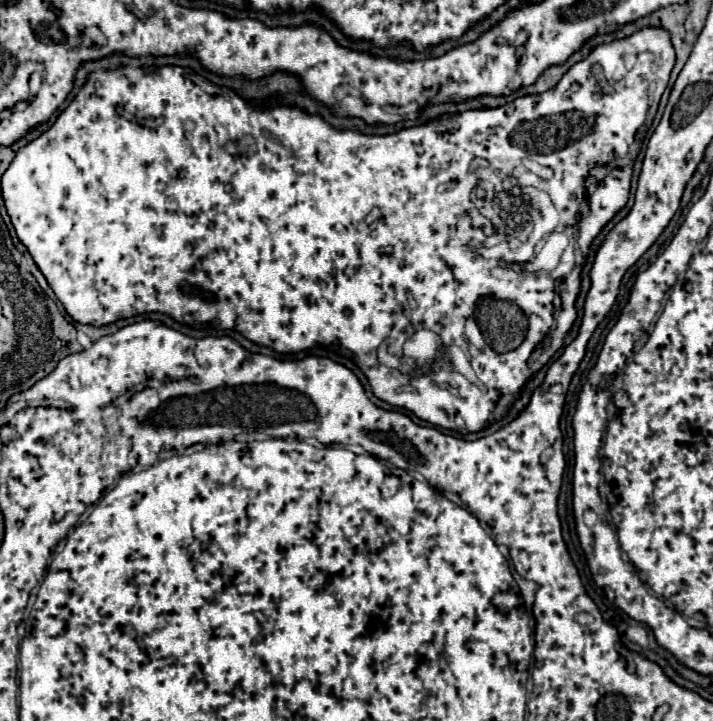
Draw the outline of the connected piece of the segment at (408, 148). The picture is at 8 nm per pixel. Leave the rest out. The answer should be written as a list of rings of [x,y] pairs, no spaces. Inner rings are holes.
[[[640,28],[638,32],[634,32],[634,34],[630,34],[630,36],[622,38],[622,40],[614,40],[614,42],[596,46],[584,60],[580,60],[578,64],[574,64],[574,66],[560,78],[560,82],[558,82],[552,90],[548,90],[548,92],[544,92],[544,94],[522,96],[522,98],[516,98],[516,100],[508,102],[508,104],[504,104],[504,106],[498,106],[498,108],[466,110],[466,112],[450,114],[450,116],[448,116],[448,114],[442,114],[442,116],[438,116],[436,120],[426,122],[426,124],[422,124],[422,126],[402,128],[400,132],[384,134],[384,136],[368,136],[368,134],[362,134],[362,132],[356,132],[356,130],[336,130],[336,128],[330,126],[320,114],[308,114],[306,110],[302,110],[302,108],[298,108],[298,106],[272,104],[272,102],[264,102],[264,104],[260,104],[260,106],[254,106],[252,102],[244,100],[242,96],[238,96],[238,94],[236,94],[234,90],[230,90],[230,88],[212,88],[210,92],[204,92],[192,78],[188,78],[186,70],[180,68],[180,66],[170,66],[170,64],[166,64],[166,66],[154,66],[154,64],[150,64],[150,66],[144,66],[144,68],[118,66],[118,68],[110,68],[110,70],[96,70],[96,72],[90,72],[90,74],[88,74],[84,86],[78,90],[78,94],[76,94],[74,100],[68,104],[68,108],[64,108],[64,110],[60,112],[60,116],[56,118],[56,122],[54,122],[44,134],[40,134],[36,140],[28,142],[24,148],[20,148],[20,150],[16,152],[12,164],[8,166],[8,170],[6,170],[4,176],[2,176],[2,198],[4,198],[4,204],[6,204],[8,216],[10,216],[10,220],[12,220],[12,226],[14,226],[14,230],[16,230],[16,234],[18,234],[18,240],[26,246],[26,250],[28,250],[30,256],[32,256],[32,260],[36,262],[36,266],[40,268],[40,272],[42,272],[44,278],[48,280],[50,288],[54,290],[56,298],[62,302],[62,306],[66,308],[66,312],[72,316],[74,322],[90,324],[90,326],[106,326],[106,324],[112,324],[112,322],[116,322],[116,320],[120,320],[120,318],[130,318],[130,316],[136,316],[136,314],[160,312],[160,314],[170,316],[170,318],[176,320],[178,324],[188,324],[188,320],[190,320],[190,324],[194,324],[194,328],[212,328],[212,324],[214,324],[214,326],[218,324],[218,326],[224,328],[224,330],[236,330],[236,332],[240,332],[242,336],[246,336],[250,342],[254,342],[254,344],[258,344],[258,346],[268,346],[268,348],[272,348],[274,352],[280,352],[280,354],[304,352],[304,350],[310,350],[310,348],[316,348],[316,346],[338,346],[340,350],[346,350],[346,352],[350,352],[352,356],[356,356],[358,366],[360,366],[360,370],[364,372],[364,376],[368,378],[368,384],[370,384],[370,388],[372,388],[372,392],[374,392],[376,398],[380,398],[380,400],[384,400],[384,402],[388,402],[388,404],[392,404],[392,406],[400,406],[400,408],[404,408],[404,410],[416,414],[420,420],[430,422],[430,424],[440,426],[440,428],[448,428],[448,430],[454,430],[454,428],[456,428],[456,416],[460,416],[460,418],[466,422],[466,432],[480,432],[480,430],[484,430],[486,426],[490,426],[490,424],[494,424],[494,422],[500,422],[504,416],[508,416],[508,412],[510,412],[512,404],[518,400],[518,396],[520,396],[524,384],[528,384],[530,378],[532,378],[542,366],[546,366],[546,362],[564,346],[564,340],[566,340],[566,336],[568,336],[572,324],[574,324],[576,318],[578,318],[574,306],[576,306],[576,298],[578,298],[578,294],[580,294],[580,284],[582,284],[580,272],[582,272],[582,266],[584,266],[584,262],[586,262],[590,244],[592,244],[592,240],[602,232],[602,228],[616,216],[616,212],[620,212],[620,210],[626,206],[628,196],[630,196],[630,178],[632,178],[632,170],[630,170],[630,168],[618,170],[618,172],[610,172],[610,174],[602,180],[602,184],[598,186],[598,190],[596,190],[592,196],[588,196],[588,172],[590,172],[592,168],[596,168],[596,166],[608,164],[610,160],[616,160],[616,158],[626,156],[626,154],[628,154],[628,148],[630,148],[630,142],[636,140],[638,130],[650,128],[650,126],[652,126],[654,116],[656,116],[656,110],[658,110],[658,104],[660,104],[660,98],[662,98],[662,94],[664,94],[666,86],[668,86],[668,80],[670,80],[670,72],[672,72],[672,68],[674,68],[674,62],[676,62],[676,52],[674,52],[674,48],[672,48],[672,40],[670,40],[668,32],[664,32],[664,28]],[[572,110],[580,112],[582,118],[550,118],[550,116],[560,116],[560,114],[566,114],[566,112],[572,112]],[[474,158],[484,158],[484,160],[488,160],[490,166],[488,166],[488,168],[472,168],[472,160],[474,160]],[[524,158],[534,158],[534,160],[540,162],[542,166],[550,166],[550,168],[554,170],[554,178],[552,178],[552,180],[540,180],[540,178],[536,178],[532,172],[528,172],[528,170],[524,168],[524,164],[522,164]],[[516,184],[518,184],[518,186],[536,186],[536,188],[548,192],[550,198],[552,198],[552,202],[554,202],[554,206],[556,206],[558,212],[560,212],[558,230],[564,232],[564,234],[570,238],[570,246],[566,248],[566,252],[564,252],[564,256],[562,256],[558,268],[552,270],[552,272],[534,272],[534,274],[522,276],[522,274],[516,274],[510,266],[502,266],[498,260],[486,260],[484,256],[478,256],[478,254],[472,250],[472,248],[480,248],[480,246],[472,244],[472,240],[469,240],[469,235],[475,235],[473,237],[485,237],[484,244],[486,244],[487,240],[487,247],[497,245],[501,239],[495,238],[495,235],[484,235],[484,230],[480,230],[484,229],[484,227],[475,228],[472,226],[473,224],[468,210],[470,210],[470,208],[478,208],[480,214],[488,218],[493,227],[497,228],[499,231],[504,231],[504,229],[507,228],[507,225],[502,225],[499,213],[501,211],[509,212],[512,206],[509,205],[506,208],[502,208],[500,205],[502,204],[502,196],[500,196],[500,194],[514,194],[514,192],[516,192]],[[584,202],[588,202],[588,216],[582,218],[582,204],[584,204]],[[374,206],[378,206],[378,208],[382,210],[384,218],[382,218],[380,210],[376,208],[376,220],[365,220],[364,222],[366,214],[368,214]],[[556,296],[560,296],[560,310],[554,308],[554,298],[556,298]],[[394,324],[400,324],[400,326],[406,326],[406,328],[412,326],[414,330],[418,330],[418,328],[434,330],[434,332],[438,332],[438,334],[442,336],[442,340],[446,346],[458,346],[458,348],[462,348],[464,354],[466,354],[466,358],[470,360],[472,368],[476,370],[478,384],[482,384],[482,388],[480,388],[480,386],[478,386],[478,388],[472,386],[472,388],[466,390],[466,396],[470,396],[470,398],[466,398],[466,400],[462,400],[462,398],[456,400],[456,398],[458,398],[458,396],[456,396],[456,388],[458,388],[458,386],[456,386],[456,374],[446,374],[444,370],[440,370],[438,374],[434,374],[434,376],[430,376],[430,378],[416,378],[416,380],[412,380],[410,376],[402,376],[398,370],[392,370],[392,372],[390,372],[386,366],[380,366],[380,364],[376,362],[376,354],[374,354],[374,352],[378,350],[378,346],[382,344],[382,340],[386,338],[386,334],[390,332],[390,328],[392,328]],[[518,346],[520,346],[520,354],[512,352],[512,354],[500,354],[500,356],[498,356],[498,352],[510,352],[512,348],[518,348]]]

